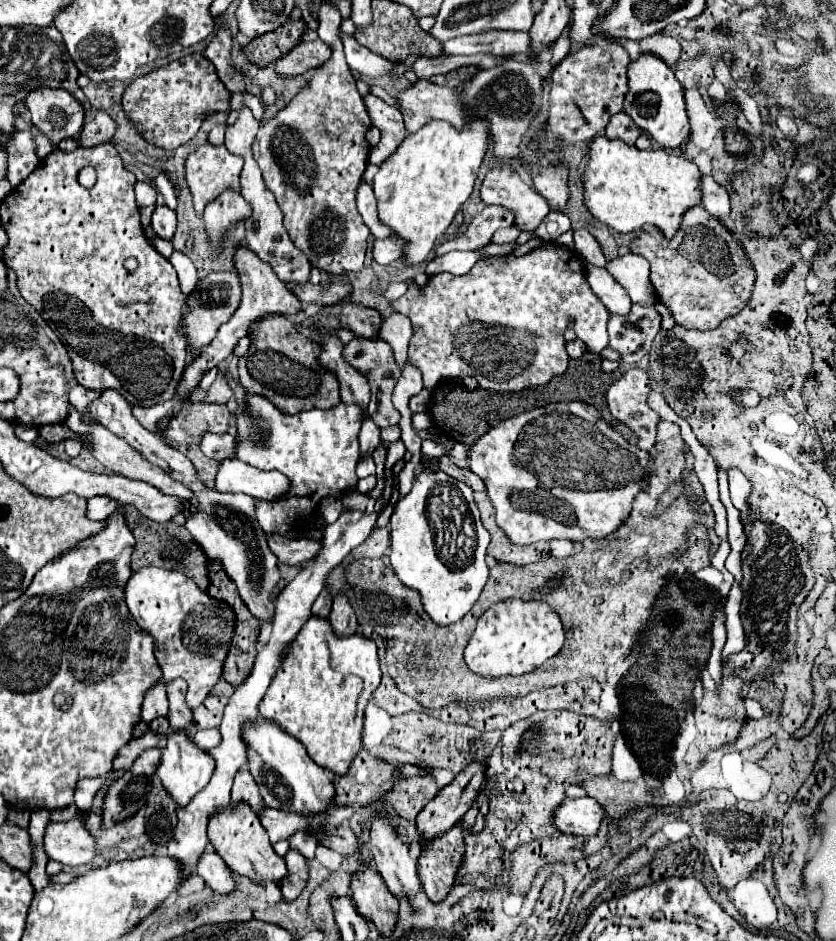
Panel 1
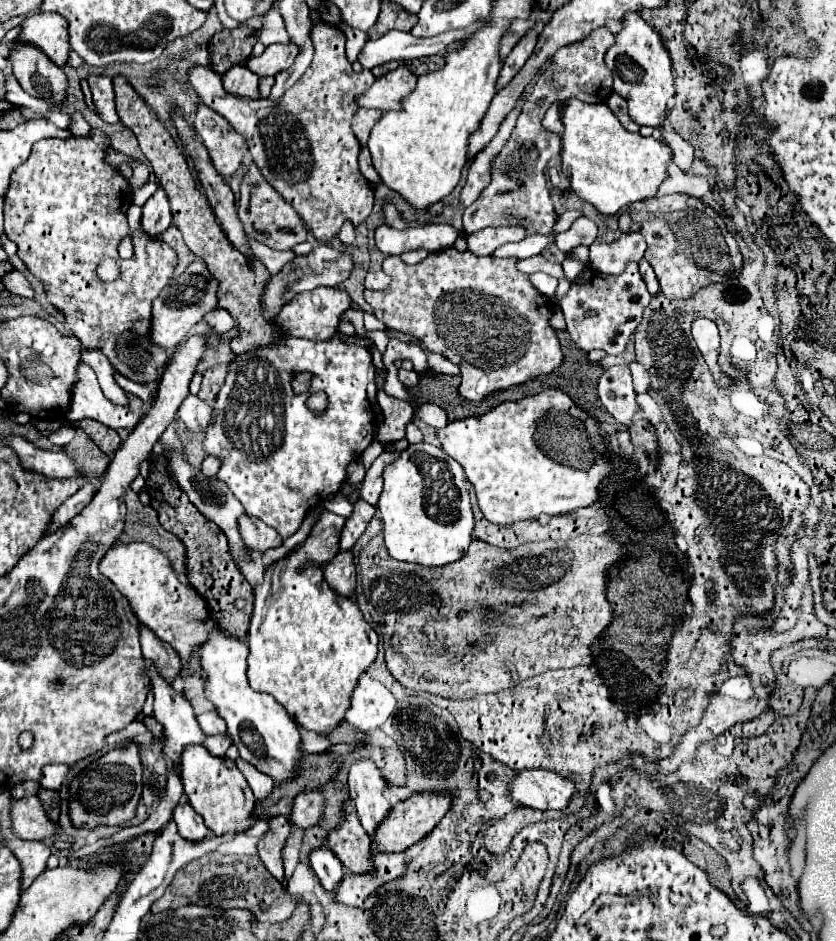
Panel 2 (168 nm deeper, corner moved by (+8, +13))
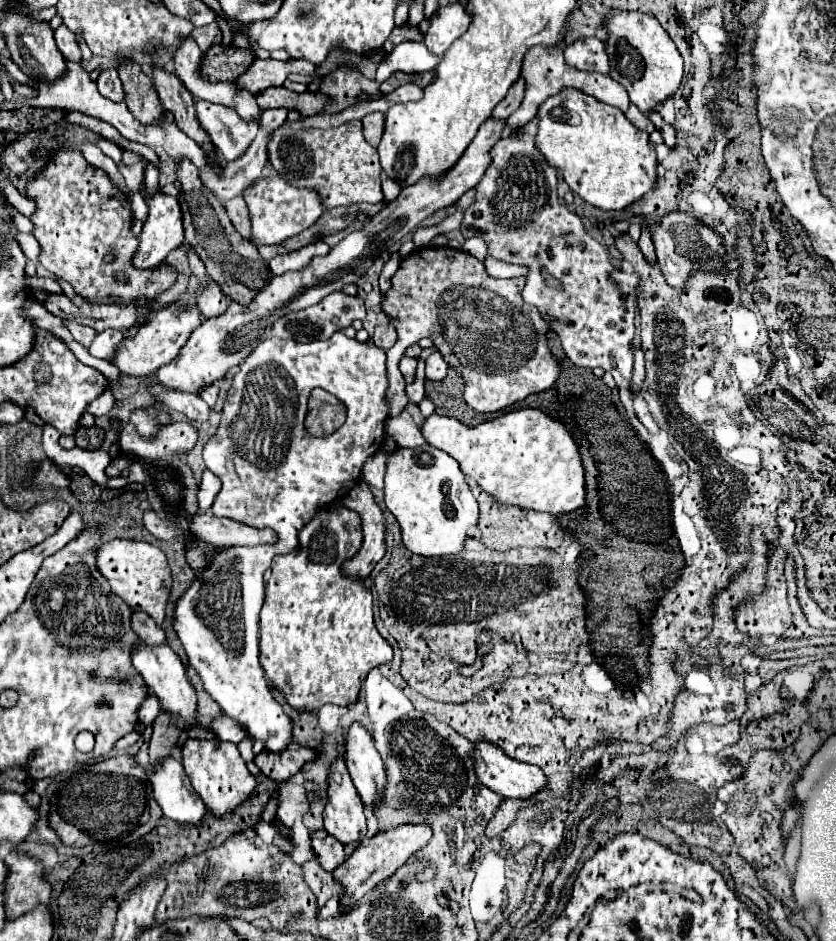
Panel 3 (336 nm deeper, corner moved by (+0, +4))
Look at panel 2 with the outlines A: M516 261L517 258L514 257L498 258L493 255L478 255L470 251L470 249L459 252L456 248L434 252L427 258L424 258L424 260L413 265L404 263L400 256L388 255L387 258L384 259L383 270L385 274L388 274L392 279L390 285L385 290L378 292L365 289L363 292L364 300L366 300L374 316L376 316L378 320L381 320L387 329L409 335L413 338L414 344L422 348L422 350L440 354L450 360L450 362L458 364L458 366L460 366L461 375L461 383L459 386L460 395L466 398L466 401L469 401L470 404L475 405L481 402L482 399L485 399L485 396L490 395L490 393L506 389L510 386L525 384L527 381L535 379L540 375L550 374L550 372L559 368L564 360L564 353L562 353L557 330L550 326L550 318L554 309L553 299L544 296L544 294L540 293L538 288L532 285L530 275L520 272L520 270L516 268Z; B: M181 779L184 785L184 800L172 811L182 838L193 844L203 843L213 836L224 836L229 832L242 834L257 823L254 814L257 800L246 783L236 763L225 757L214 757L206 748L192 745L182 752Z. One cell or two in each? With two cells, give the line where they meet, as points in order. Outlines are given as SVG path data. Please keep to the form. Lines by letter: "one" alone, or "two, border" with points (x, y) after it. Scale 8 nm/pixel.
A: one
B: two, border (185, 798), (202, 818), (205, 826), (214, 835)

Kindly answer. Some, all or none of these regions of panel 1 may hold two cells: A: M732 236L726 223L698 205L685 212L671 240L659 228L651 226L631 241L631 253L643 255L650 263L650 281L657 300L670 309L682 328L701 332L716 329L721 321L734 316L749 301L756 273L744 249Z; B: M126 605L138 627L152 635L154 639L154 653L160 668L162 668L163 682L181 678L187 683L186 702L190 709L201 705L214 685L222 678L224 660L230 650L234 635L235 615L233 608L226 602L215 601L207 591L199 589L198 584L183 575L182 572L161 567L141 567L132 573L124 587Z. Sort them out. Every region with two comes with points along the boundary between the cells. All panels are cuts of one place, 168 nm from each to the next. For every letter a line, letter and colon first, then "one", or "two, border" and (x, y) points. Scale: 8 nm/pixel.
A: one
B: one

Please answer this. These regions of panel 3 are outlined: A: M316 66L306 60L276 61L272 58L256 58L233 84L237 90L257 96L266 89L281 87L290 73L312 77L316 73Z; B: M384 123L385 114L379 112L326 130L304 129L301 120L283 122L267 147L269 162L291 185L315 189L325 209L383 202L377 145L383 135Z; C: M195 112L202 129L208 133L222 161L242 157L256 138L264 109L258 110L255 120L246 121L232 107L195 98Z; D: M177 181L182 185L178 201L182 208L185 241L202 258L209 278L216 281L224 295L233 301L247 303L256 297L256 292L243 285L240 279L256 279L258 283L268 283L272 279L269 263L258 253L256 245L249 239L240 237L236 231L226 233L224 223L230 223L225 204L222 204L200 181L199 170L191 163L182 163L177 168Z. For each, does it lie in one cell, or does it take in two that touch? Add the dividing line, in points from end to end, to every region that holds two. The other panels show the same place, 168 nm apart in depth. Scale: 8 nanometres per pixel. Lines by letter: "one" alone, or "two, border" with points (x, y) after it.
A: one
B: two, border (361, 120), (364, 137), (376, 146)
C: one
D: one

